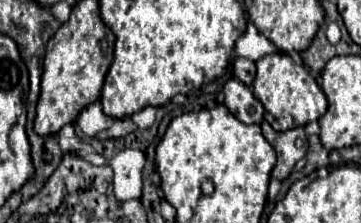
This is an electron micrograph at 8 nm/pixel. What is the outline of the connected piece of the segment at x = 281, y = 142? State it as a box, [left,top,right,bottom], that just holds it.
[261,121,307,181]

